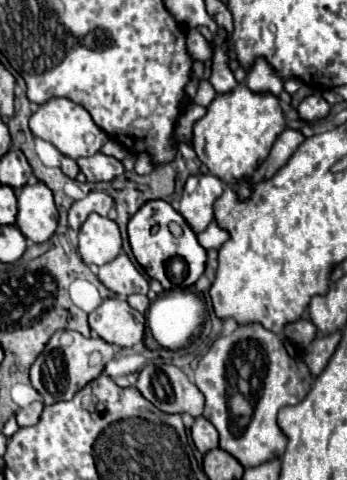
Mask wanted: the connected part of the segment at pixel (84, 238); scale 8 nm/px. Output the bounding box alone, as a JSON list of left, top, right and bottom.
[78,214,122,266]

